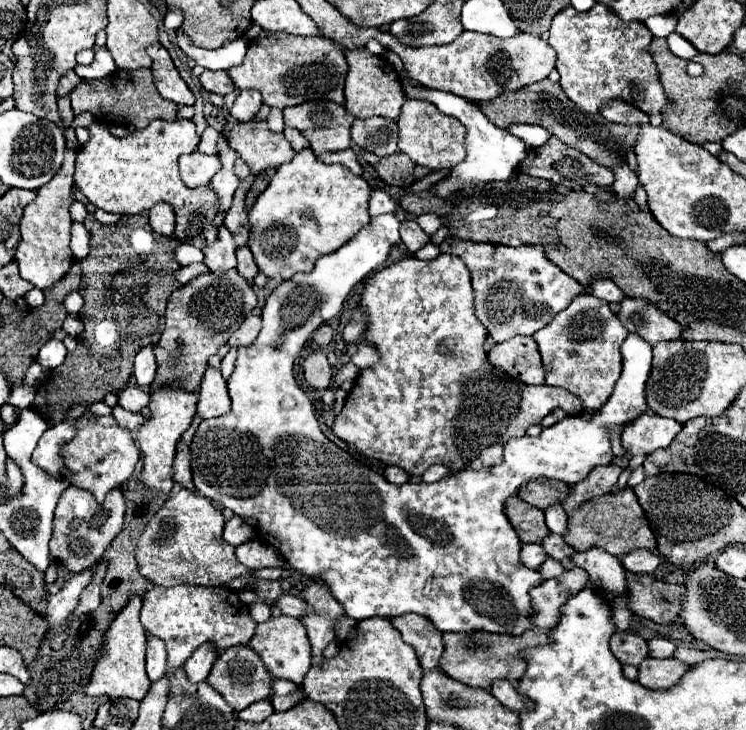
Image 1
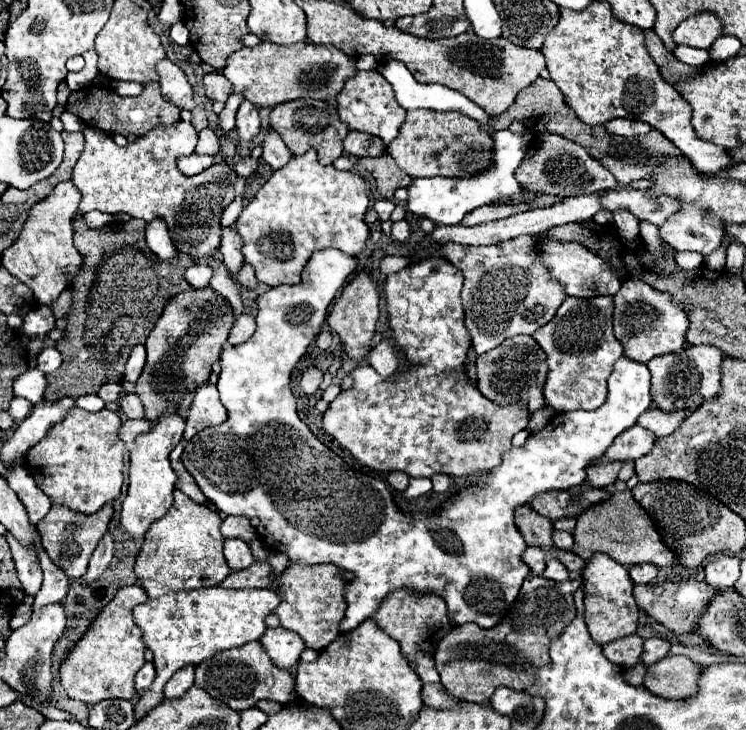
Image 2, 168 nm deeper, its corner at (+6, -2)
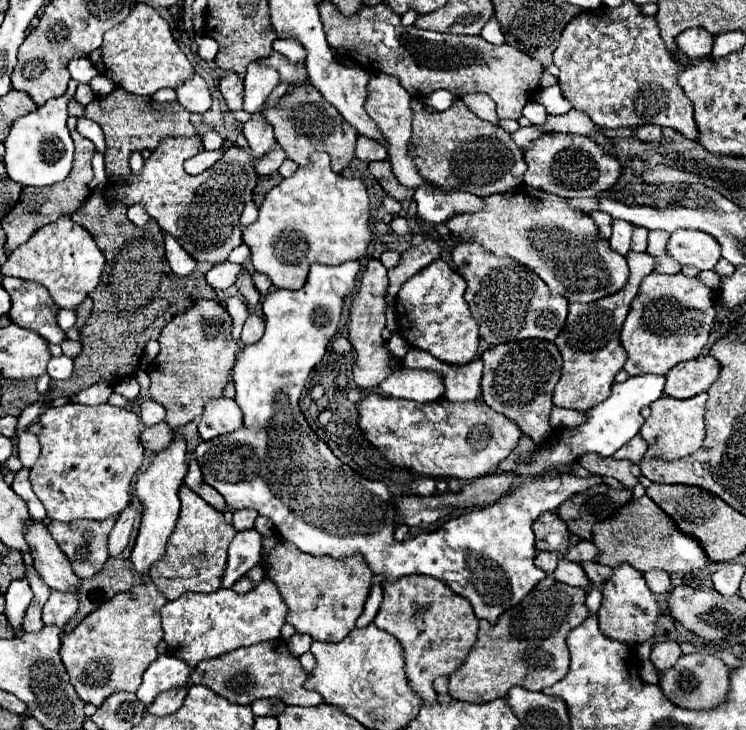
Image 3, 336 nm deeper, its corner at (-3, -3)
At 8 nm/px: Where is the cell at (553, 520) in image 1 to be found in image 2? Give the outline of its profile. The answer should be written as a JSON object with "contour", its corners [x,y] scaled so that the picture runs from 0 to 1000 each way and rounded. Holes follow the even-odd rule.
{"contour":[[[741,727],[741,744],[749,752],[765,752],[768,749],[768,736],[760,727]]]}

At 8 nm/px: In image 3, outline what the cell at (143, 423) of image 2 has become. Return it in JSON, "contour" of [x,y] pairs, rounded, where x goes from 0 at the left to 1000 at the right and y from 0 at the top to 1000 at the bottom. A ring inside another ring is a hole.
{"contour":[[[217,578],[217,581],[209,581],[209,584],[201,584],[190,592],[188,597],[188,605],[196,616],[204,616],[204,619],[217,619],[228,611],[231,605],[231,586]]]}

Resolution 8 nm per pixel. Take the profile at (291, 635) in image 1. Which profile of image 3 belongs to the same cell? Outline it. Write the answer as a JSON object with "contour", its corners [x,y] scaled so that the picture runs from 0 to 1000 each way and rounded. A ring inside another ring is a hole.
{"contour":[[[397,866],[389,877],[383,877],[383,882],[386,882],[386,888],[389,888],[391,896],[405,899],[408,893],[416,890],[416,885],[418,885],[418,874],[416,874],[413,868],[399,868],[399,866]]]}

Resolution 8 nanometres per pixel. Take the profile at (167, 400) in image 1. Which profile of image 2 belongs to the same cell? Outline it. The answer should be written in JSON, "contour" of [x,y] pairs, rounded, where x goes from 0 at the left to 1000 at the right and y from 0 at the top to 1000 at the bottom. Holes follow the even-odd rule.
{"contour":[[[218,566],[202,585],[200,593],[192,593],[181,601],[181,612],[173,623],[173,673],[162,697],[162,719],[181,738],[192,738],[200,719],[218,708],[227,692],[232,689],[232,670],[237,651],[227,637],[229,615],[243,604],[248,588],[248,574],[240,566]]]}

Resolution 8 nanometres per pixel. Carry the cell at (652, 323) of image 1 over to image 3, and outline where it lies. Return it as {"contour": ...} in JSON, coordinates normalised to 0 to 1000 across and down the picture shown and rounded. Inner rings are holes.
{"contour":[[[869,375],[853,408],[847,411],[845,427],[836,438],[831,471],[836,474],[842,493],[836,507],[842,515],[858,512],[893,512],[912,496],[930,493],[944,482],[949,460],[960,436],[954,397],[946,395],[936,381],[909,375]]]}

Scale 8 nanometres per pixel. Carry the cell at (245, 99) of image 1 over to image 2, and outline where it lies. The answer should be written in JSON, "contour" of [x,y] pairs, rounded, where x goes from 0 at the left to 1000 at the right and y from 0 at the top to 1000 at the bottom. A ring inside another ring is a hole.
{"contour":[[[331,136],[323,141],[320,152],[318,152],[318,182],[323,188],[326,196],[336,193],[342,185],[347,185],[350,179],[350,168],[347,168],[347,152],[339,141],[334,141]]]}

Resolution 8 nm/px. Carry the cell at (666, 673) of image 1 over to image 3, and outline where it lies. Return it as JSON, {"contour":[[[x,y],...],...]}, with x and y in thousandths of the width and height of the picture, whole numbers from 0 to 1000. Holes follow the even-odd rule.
{"contour":[[[920,896],[903,915],[893,918],[885,929],[885,942],[895,959],[912,970],[925,973],[952,973],[973,962],[979,945],[979,915],[960,899],[952,896]]]}

